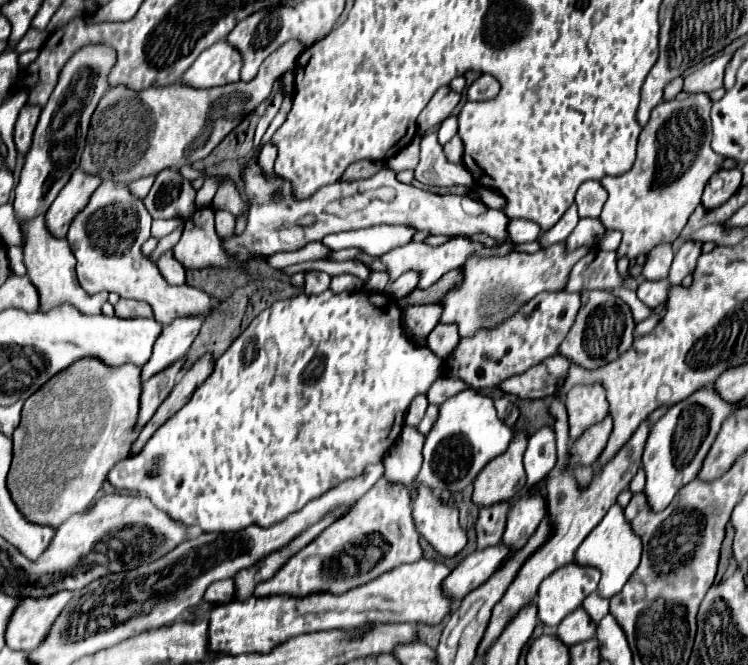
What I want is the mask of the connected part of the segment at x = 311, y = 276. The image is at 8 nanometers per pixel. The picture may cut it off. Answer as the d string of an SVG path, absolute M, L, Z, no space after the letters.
M306 272L306 282L304 282L304 292L306 294L322 294L324 290L330 288L330 276L326 272Z

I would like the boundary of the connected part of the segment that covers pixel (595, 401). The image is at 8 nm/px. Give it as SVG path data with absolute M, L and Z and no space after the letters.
M600 384L574 386L566 394L566 412L570 424L570 440L578 440L586 428L606 418L608 400L604 388Z

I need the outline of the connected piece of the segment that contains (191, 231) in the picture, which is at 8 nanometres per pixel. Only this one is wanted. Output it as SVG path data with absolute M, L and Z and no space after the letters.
M210 204L200 206L194 216L184 224L182 236L174 246L174 256L186 268L230 268L228 262L232 256L222 250L222 242L214 230L214 212Z

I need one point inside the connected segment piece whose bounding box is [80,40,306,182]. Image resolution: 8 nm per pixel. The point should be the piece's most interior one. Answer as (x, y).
(186, 124)

